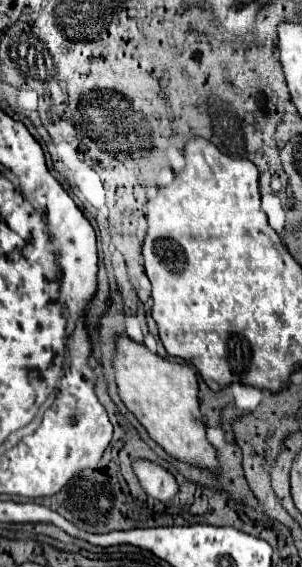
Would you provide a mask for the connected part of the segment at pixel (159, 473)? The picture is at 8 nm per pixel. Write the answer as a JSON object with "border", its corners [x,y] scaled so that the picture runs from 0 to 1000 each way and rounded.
{"border":[[[450,811],[437,818],[440,831],[464,848],[470,864],[530,885],[556,885],[576,875],[589,875],[596,857],[583,843],[530,818],[497,815],[497,811]]]}

